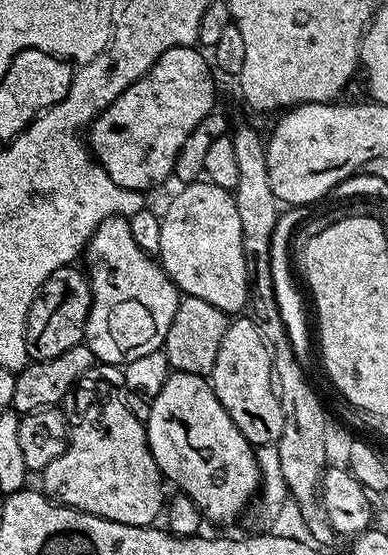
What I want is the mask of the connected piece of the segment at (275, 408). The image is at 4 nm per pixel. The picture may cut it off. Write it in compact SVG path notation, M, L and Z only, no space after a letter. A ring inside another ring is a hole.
M234 317L227 322L224 341L220 341L220 353L216 353L216 365L209 373L208 383L228 417L232 417L236 429L244 433L251 445L261 449L269 443L270 446L277 444L284 433L284 409L276 390L270 347L249 317Z

